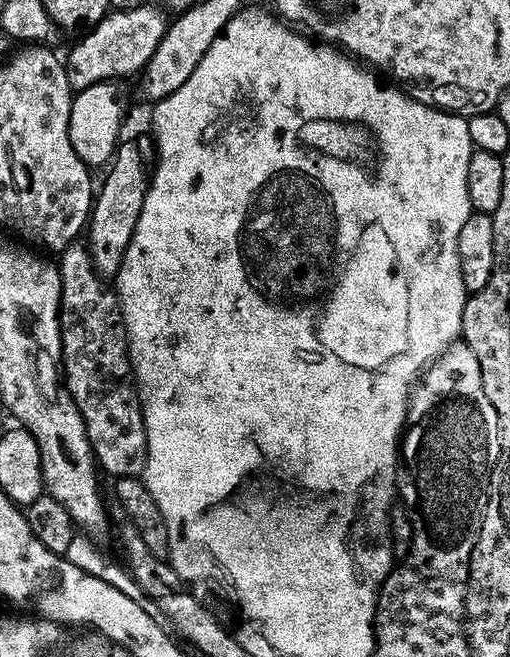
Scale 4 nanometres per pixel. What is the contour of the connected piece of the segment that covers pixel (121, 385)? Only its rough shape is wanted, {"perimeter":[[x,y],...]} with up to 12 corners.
{"perimeter":[[83,243],[59,257],[62,380],[95,461],[143,477],[120,297]]}

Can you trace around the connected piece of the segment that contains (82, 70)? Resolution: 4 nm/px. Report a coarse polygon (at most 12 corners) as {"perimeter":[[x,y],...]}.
{"perimeter":[[155,6],[114,10],[66,58],[75,93],[139,75],[168,32]]}

